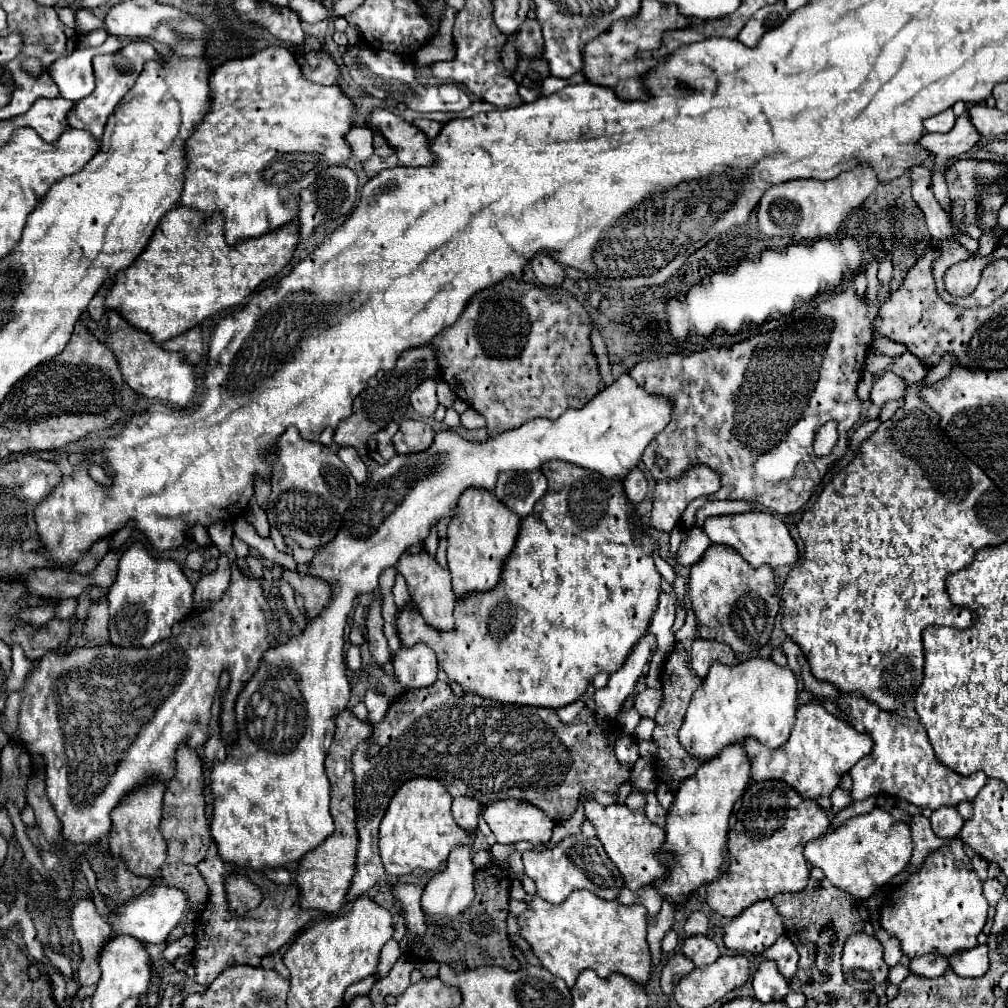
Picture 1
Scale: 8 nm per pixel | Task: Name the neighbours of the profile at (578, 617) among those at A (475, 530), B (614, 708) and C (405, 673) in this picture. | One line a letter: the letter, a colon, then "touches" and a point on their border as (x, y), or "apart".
A: touches (503, 568)
B: touches (627, 657)
C: touches (427, 646)

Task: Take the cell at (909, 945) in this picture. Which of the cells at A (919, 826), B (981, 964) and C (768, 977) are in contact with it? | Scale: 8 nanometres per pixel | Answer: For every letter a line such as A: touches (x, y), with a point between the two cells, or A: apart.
A: touches (930, 852)
B: touches (971, 947)
C: apart

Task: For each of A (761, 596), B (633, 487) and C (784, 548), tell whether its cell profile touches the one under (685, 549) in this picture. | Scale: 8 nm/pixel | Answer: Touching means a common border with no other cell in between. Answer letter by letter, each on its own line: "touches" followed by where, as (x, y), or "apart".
A: touches (702, 554)
B: apart
C: touches (707, 534)

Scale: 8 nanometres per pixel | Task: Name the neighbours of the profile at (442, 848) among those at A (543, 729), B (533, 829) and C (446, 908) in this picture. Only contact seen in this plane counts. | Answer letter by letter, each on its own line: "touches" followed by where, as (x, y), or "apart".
A: touches (389, 803)
B: apart
C: touches (449, 855)

